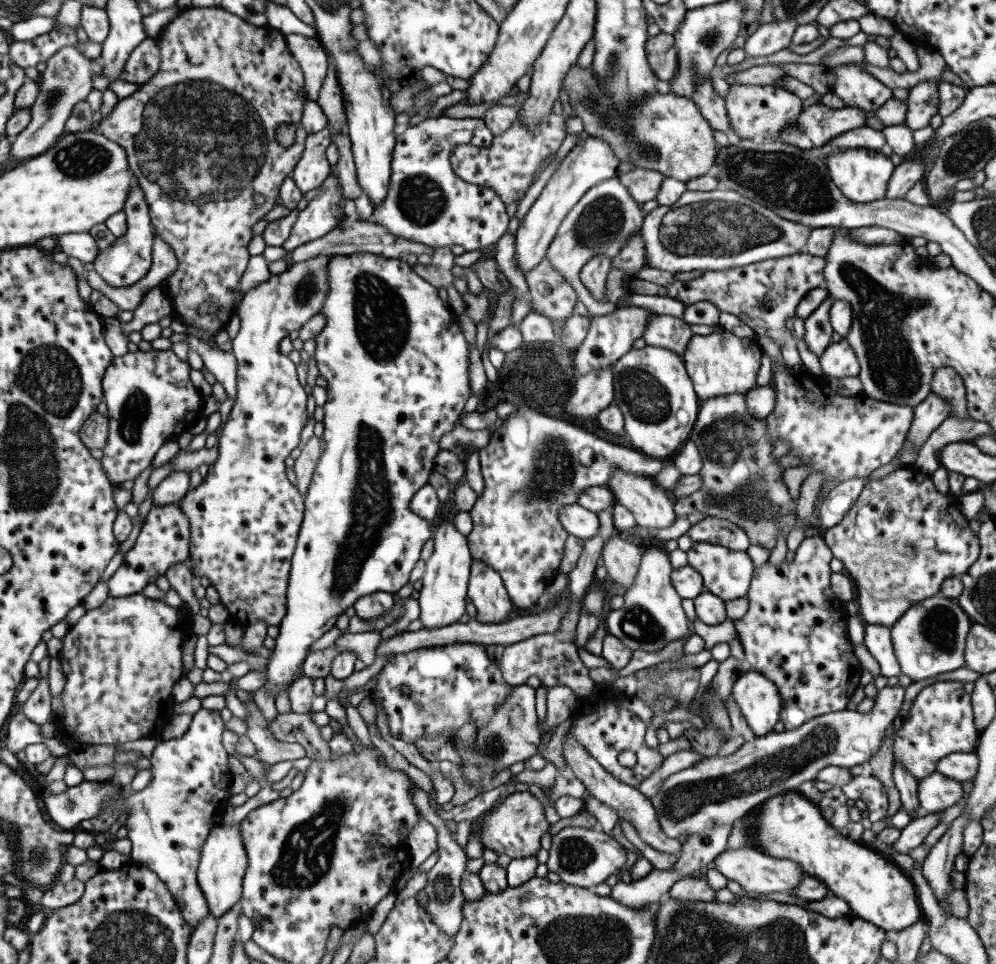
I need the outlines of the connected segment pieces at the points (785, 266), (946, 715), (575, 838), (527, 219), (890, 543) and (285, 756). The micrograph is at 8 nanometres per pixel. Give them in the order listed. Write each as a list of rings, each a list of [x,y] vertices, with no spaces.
[[[801,252],[791,256],[762,260],[747,264],[747,266],[702,271],[700,277],[685,282],[673,280],[665,288],[667,297],[684,306],[697,301],[707,301],[714,304],[721,314],[728,313],[737,316],[755,332],[755,336],[768,336],[774,340],[786,366],[807,369],[796,350],[797,339],[785,329],[784,324],[787,318],[794,317],[798,302],[812,288],[824,288],[825,263],[826,260],[822,256]]]
[[[934,682],[925,686],[913,700],[907,717],[897,729],[892,740],[892,760],[900,762],[902,767],[915,779],[921,780],[936,770],[937,761],[952,752],[973,752],[978,733],[975,730],[970,694],[963,691],[961,682]]]
[[[569,826],[559,830],[550,838],[548,857],[545,861],[548,870],[555,872],[561,882],[581,888],[593,889],[615,870],[628,867],[631,856],[625,847],[620,845],[613,837],[604,834],[600,828],[579,828]]]
[[[588,137],[580,144],[574,144],[567,155],[560,160],[514,232],[516,267],[523,275],[541,262],[558,226],[581,196],[598,182],[617,176],[619,165],[620,162],[611,151],[611,147],[597,137]]]
[[[903,467],[895,469],[880,479],[865,482],[857,500],[851,505],[845,516],[835,526],[825,528],[821,538],[829,548],[832,558],[841,561],[843,568],[849,574],[848,578],[854,586],[854,601],[858,607],[858,615],[863,619],[865,626],[875,624],[890,628],[903,615],[903,612],[906,612],[912,605],[931,596],[938,595],[943,580],[954,576],[962,576],[967,571],[967,568],[975,563],[979,556],[978,537],[973,535],[973,532],[968,527],[968,519],[962,515],[962,512],[956,506],[956,499],[953,499],[949,494],[942,495],[933,487],[929,475],[921,473],[914,467]]]
[[[253,698],[249,704],[244,705],[247,712],[245,724],[247,724],[247,738],[254,744],[254,756],[269,765],[283,760],[297,760],[306,756],[306,750],[299,743],[280,743],[267,729],[266,718],[253,704]]]

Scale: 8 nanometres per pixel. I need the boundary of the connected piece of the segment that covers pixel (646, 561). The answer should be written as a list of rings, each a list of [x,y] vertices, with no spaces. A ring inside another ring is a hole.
[[[660,548],[642,549],[639,567],[631,588],[625,592],[621,610],[610,610],[604,630],[627,648],[654,652],[672,640],[687,635],[687,618],[681,608],[681,598],[671,585],[672,568],[669,558]]]

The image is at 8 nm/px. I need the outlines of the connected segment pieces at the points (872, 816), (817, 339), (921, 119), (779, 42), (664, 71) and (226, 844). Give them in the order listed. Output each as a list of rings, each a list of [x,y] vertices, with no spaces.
[[[867,772],[854,776],[840,789],[849,800],[849,803],[861,800],[865,804],[866,813],[864,816],[871,823],[877,822],[885,816],[885,810],[887,810],[886,788],[878,779],[867,775]]]
[[[828,294],[817,308],[804,318],[804,335],[802,341],[809,353],[817,356],[831,343],[832,328],[828,321],[828,310],[834,298]]]
[[[923,81],[907,90],[903,123],[913,132],[927,127],[931,117],[938,114],[938,84]]]
[[[794,20],[771,21],[758,25],[758,27],[746,38],[742,49],[746,58],[750,56],[769,56],[773,52],[779,52],[788,48],[796,22]]]
[[[660,32],[654,36],[648,36],[644,51],[651,73],[657,77],[662,86],[667,84],[667,81],[671,81],[678,62],[676,44],[672,35]]]
[[[222,822],[215,824],[203,841],[196,868],[196,880],[203,893],[208,912],[214,917],[220,917],[237,905],[246,868],[247,857],[239,834],[239,823],[232,826]]]

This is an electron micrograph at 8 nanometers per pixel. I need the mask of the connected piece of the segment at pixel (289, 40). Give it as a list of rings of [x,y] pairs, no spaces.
[[[285,34],[284,39],[291,53],[297,61],[303,76],[303,94],[309,101],[317,100],[319,87],[327,76],[328,61],[320,40],[300,34]]]

